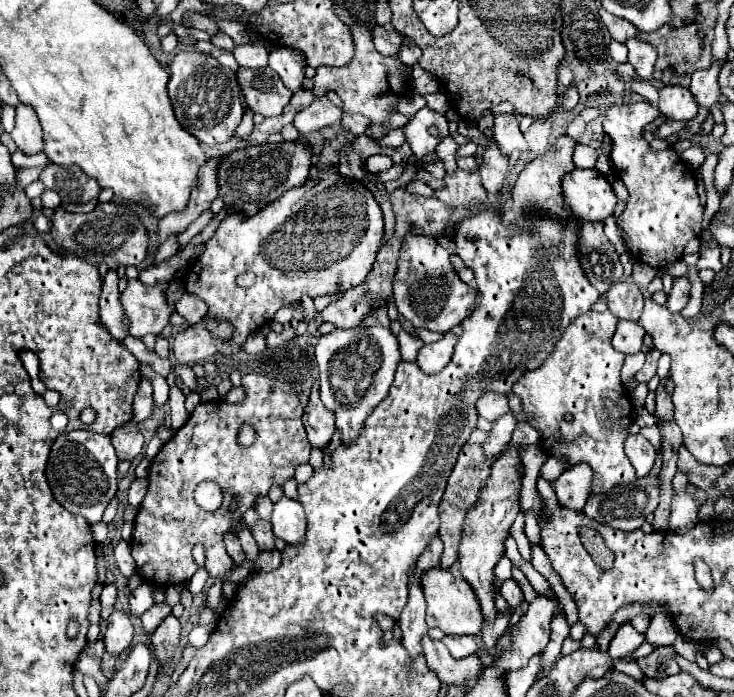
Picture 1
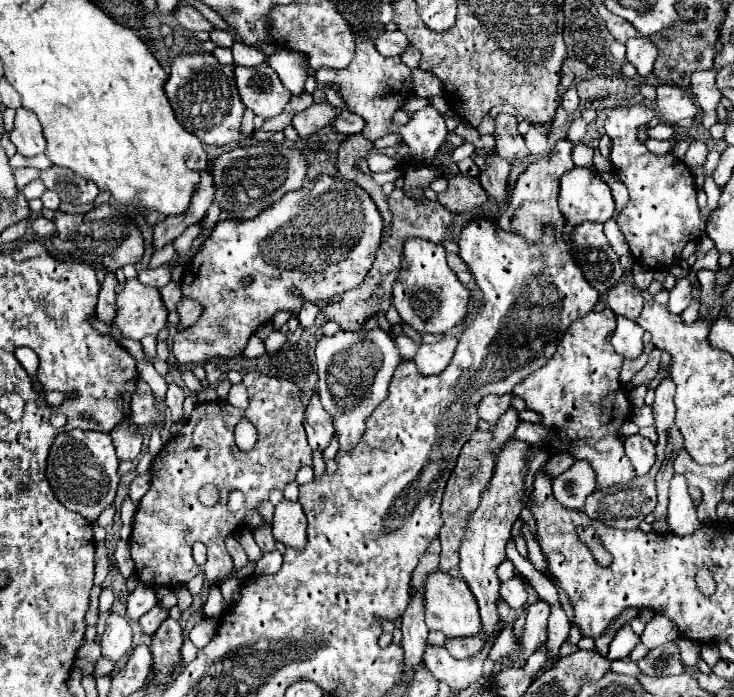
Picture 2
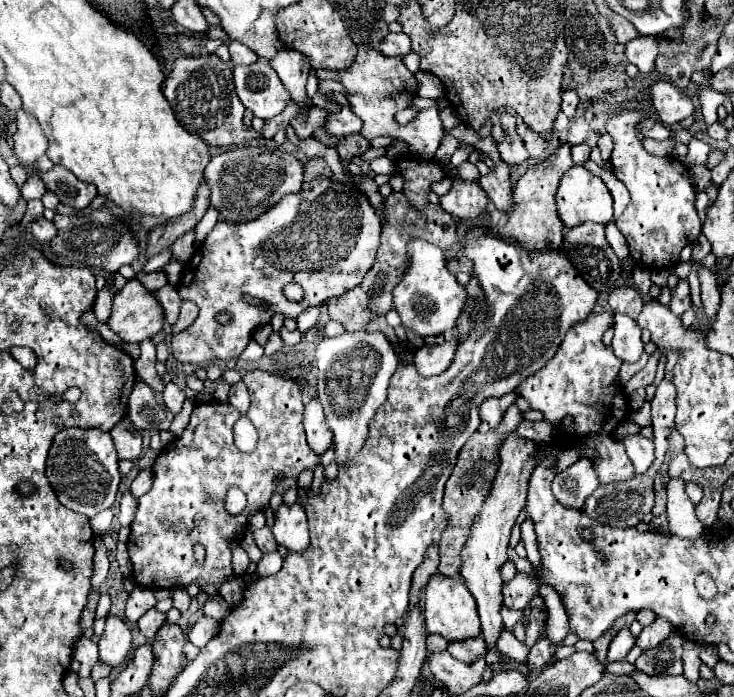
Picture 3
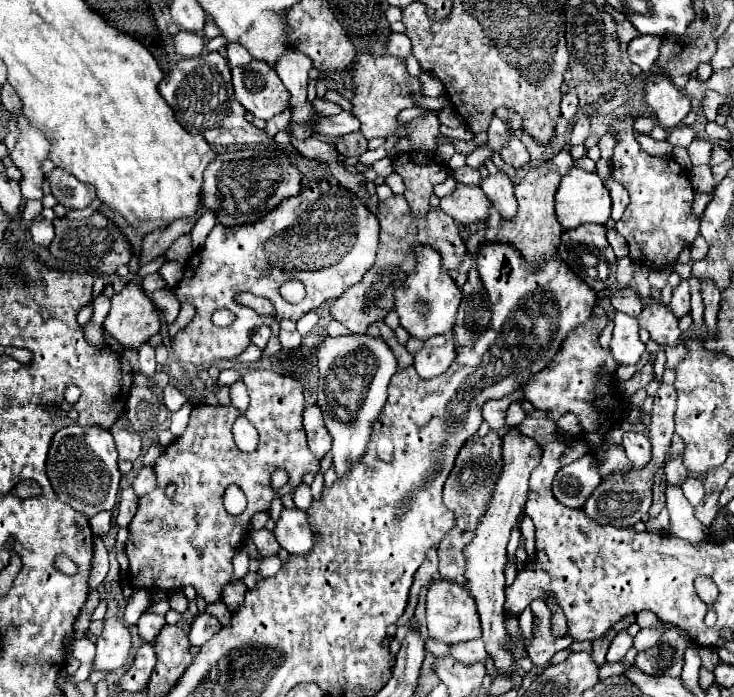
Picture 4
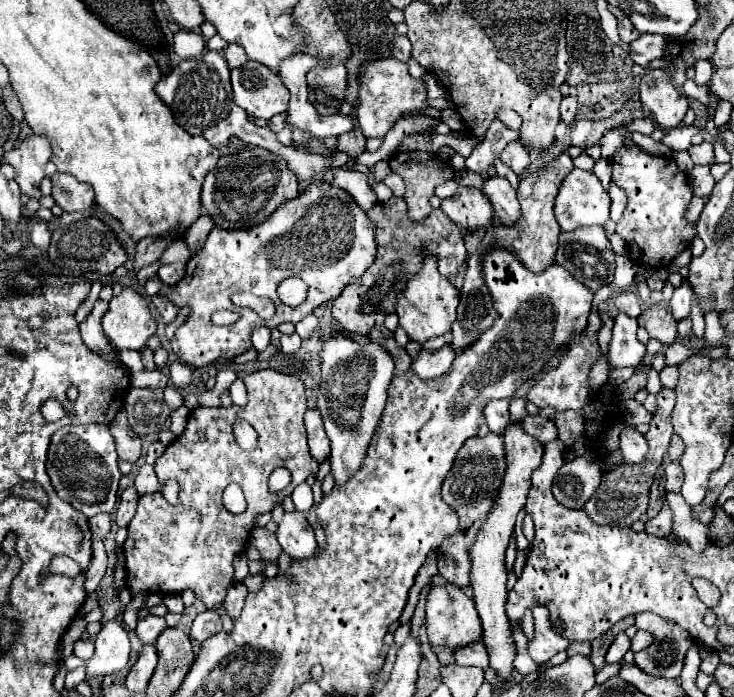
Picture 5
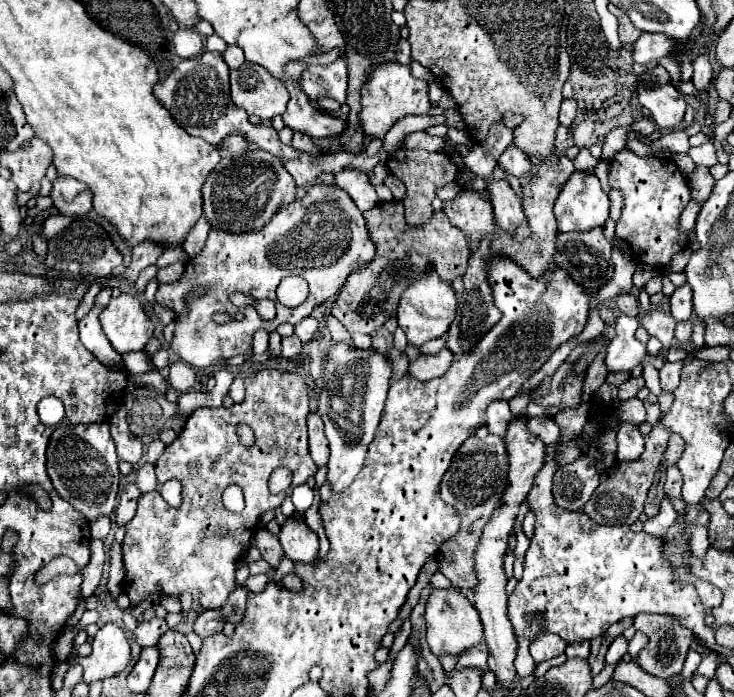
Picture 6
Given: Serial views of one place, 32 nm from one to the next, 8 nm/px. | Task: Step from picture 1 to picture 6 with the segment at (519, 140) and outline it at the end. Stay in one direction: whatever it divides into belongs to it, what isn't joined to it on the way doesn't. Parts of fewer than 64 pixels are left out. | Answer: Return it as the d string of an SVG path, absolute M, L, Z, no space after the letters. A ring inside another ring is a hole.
M508 146L508 148L502 152L500 164L502 164L508 172L512 172L514 176L518 176L518 178L522 178L522 176L530 170L530 158L528 158L524 152L520 152L520 148L516 148L516 146Z

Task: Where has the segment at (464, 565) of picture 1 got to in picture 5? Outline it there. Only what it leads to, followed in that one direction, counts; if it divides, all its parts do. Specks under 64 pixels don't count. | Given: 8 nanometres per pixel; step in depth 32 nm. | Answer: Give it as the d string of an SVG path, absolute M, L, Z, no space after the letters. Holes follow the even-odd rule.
M510 424L504 432L504 456L506 456L506 472L502 478L502 484L498 488L496 500L480 526L474 544L470 546L470 586L472 586L472 598L476 602L476 610L482 620L482 630L484 630L484 644L490 656L490 666L498 672L500 678L510 680L512 678L512 662L514 662L514 650L516 644L512 640L510 632L510 620L506 616L504 604L506 604L506 566L504 566L504 554L508 548L510 534L516 524L516 516L524 506L524 500L528 496L528 484L530 484L530 474L540 466L542 460L542 444L528 436L520 424Z

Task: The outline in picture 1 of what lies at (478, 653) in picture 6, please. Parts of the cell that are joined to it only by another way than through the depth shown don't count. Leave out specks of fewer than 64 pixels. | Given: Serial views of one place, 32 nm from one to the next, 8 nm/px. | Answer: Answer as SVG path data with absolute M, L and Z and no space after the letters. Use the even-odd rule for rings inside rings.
M444 636L442 642L454 658L464 658L478 650L478 636Z

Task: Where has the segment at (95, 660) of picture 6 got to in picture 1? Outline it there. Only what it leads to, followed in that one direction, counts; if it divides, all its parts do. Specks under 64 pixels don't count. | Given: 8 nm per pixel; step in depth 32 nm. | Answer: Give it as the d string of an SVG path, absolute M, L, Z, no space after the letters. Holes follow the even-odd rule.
M114 610L108 618L108 630L104 634L106 650L118 658L130 646L132 632L134 632L134 626L130 616L122 610Z

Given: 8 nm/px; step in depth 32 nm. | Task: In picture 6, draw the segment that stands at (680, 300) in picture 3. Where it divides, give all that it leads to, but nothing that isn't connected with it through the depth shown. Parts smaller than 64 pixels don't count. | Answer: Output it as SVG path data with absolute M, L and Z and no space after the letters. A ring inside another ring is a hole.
M688 284L674 290L670 298L670 312L676 320L690 320L692 316L692 288Z

